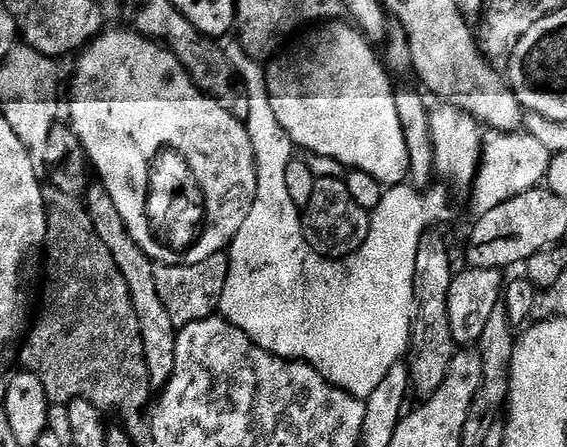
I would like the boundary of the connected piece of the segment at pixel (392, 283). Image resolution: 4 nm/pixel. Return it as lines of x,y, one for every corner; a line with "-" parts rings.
237,44
227,45
225,51
230,67
242,79
242,86
246,89
246,95
248,96
248,116
244,121
246,123
246,131
248,132
248,140
252,140
252,152
256,160
256,176
258,179
256,180
256,200
248,212
248,220
244,220
244,225
240,227
240,232
236,232
233,242
228,247
230,267
228,268
228,280
224,284
224,296
222,297
220,307
221,317
225,318
226,321
233,324
236,328
244,331
260,349
267,350
269,354
274,355
276,358
284,358
292,362
307,362
314,370
321,372
326,377
326,381
331,382
338,389
346,391
347,394
351,394
354,398
365,400
376,388
376,384
380,384
380,380
384,380
384,376
388,376
388,372
407,357
410,349
410,319
414,316
416,248
420,248
420,240
433,227
430,225
436,221
444,224
451,220
452,188
449,183
434,182
424,191
415,190
413,186
407,183
383,189
380,204
376,204
376,208
370,216
368,240
364,240
364,244
355,254
351,254
350,257
341,260
322,258
320,255
315,254
313,250
304,245
300,208
296,204
292,204
292,200
288,200
288,183
284,175
288,172
288,164
295,161
296,154
294,153
296,153
296,147
293,140
289,138
288,132
280,126
280,120
276,120
276,112
272,112
272,100
266,87
266,70
259,63
253,62
244,52
242,46

